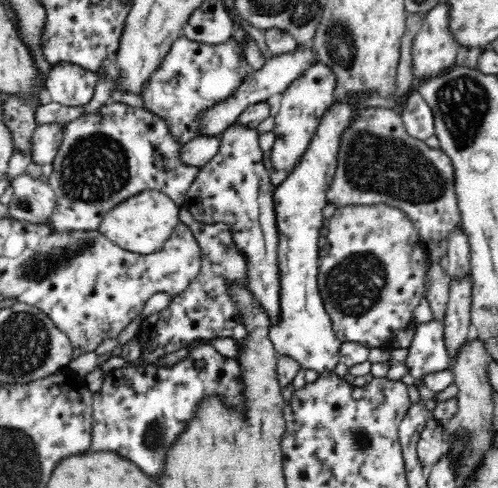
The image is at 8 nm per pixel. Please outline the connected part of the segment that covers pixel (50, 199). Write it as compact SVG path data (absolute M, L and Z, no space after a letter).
M24 172L11 178L9 187L12 198L6 204L8 218L20 222L49 222L56 206L56 195L48 183Z

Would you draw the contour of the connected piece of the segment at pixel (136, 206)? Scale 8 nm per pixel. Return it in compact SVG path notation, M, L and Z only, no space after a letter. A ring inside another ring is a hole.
M145 190L111 208L102 219L98 229L108 240L114 241L120 248L126 249L128 252L147 255L151 252L158 252L166 240L172 236L174 228L180 223L180 219L178 219L180 207L166 193Z

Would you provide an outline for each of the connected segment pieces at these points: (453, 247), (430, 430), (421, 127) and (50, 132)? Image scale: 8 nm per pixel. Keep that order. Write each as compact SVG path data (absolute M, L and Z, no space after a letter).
M462 228L451 233L448 242L448 252L444 259L445 269L450 278L462 278L470 274L470 243Z
M434 418L428 419L417 442L417 455L422 464L435 464L447 452L444 429Z
M411 92L400 115L412 138L425 141L436 134L432 109L419 92Z
M50 123L38 125L32 140L32 150L30 156L32 162L44 165L53 162L58 148L60 148L63 140L62 123Z

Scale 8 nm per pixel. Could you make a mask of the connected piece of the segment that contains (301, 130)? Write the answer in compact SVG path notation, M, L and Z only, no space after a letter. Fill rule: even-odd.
M323 63L312 64L297 80L294 80L288 89L282 92L281 106L275 117L273 132L275 142L270 152L272 164L276 170L290 171L300 162L309 148L321 123L324 112L335 102L337 81L331 69Z

